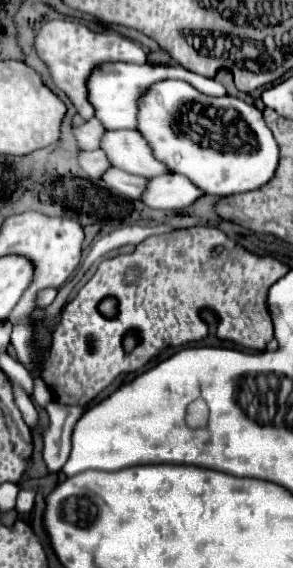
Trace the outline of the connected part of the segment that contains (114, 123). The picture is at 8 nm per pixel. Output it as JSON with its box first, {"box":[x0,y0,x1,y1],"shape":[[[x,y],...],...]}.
{"box":[88,64,200,130],"shape":[[[102,64],[96,68],[88,80],[88,98],[96,108],[96,118],[106,126],[106,130],[137,130],[138,102],[144,92],[156,84],[156,80],[184,80],[200,92],[200,74],[194,74],[182,66],[152,66],[152,64]]]}

